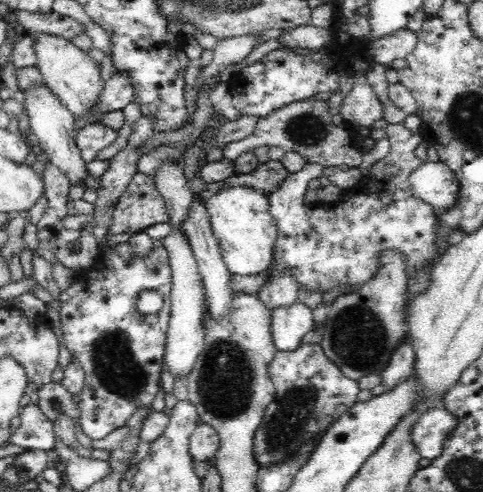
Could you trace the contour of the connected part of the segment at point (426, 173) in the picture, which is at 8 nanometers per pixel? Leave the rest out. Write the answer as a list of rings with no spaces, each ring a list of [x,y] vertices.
[[[440,160],[421,163],[409,175],[408,183],[413,196],[430,204],[435,210],[455,204],[461,186],[456,174]]]

